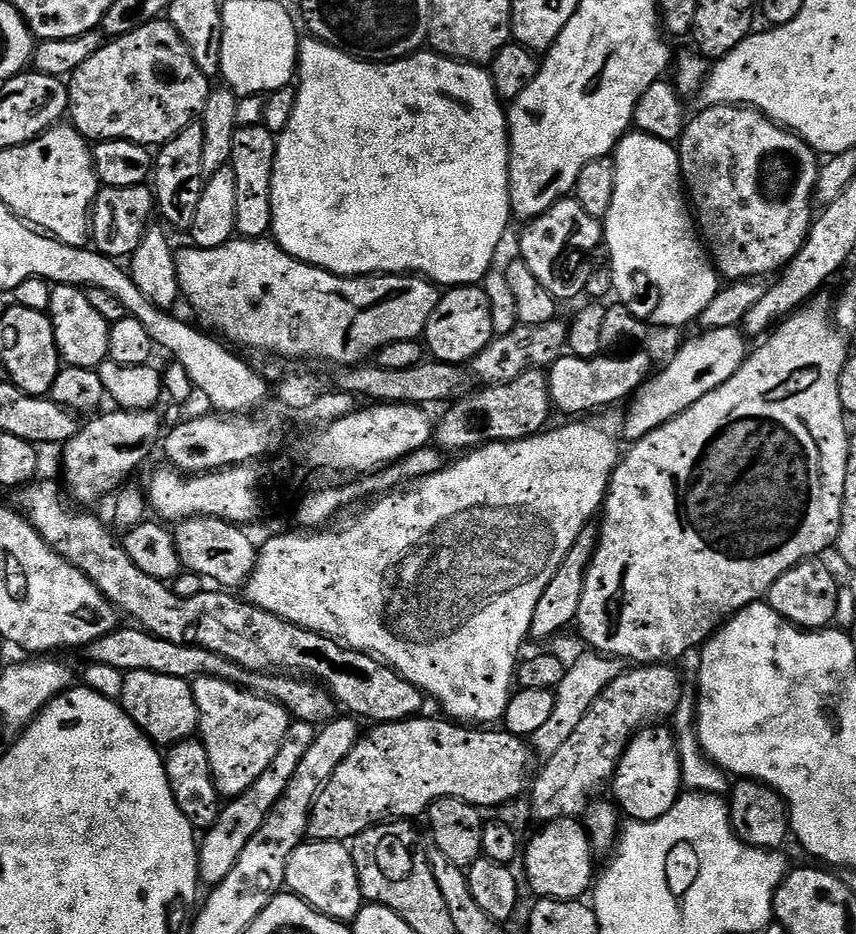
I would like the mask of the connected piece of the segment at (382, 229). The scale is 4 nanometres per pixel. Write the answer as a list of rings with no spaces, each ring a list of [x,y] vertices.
[[[315,38],[305,39],[300,45],[298,53],[298,87],[296,88],[296,105],[294,114],[290,114],[290,126],[279,133],[276,141],[276,157],[272,171],[272,231],[275,243],[284,251],[289,252],[295,260],[312,264],[315,268],[325,268],[336,276],[371,276],[373,274],[419,274],[426,280],[431,280],[437,286],[476,286],[484,279],[484,275],[493,271],[496,260],[496,247],[504,240],[508,232],[508,220],[513,219],[510,206],[510,186],[508,185],[508,114],[500,96],[494,90],[491,71],[478,64],[467,64],[465,60],[451,60],[449,56],[442,56],[431,50],[414,52],[404,60],[394,60],[387,64],[378,64],[367,60],[355,60],[350,54],[338,50],[329,44],[323,44]]]

